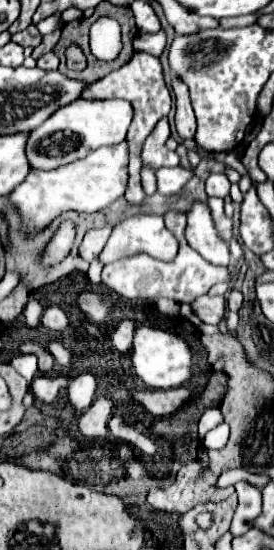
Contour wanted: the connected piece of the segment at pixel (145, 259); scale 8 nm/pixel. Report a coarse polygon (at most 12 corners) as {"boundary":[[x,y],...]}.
{"boundary":[[185,213],[165,227],[179,241],[175,261],[137,253],[103,269],[105,287],[125,299],[177,303],[229,281],[183,237]]}

